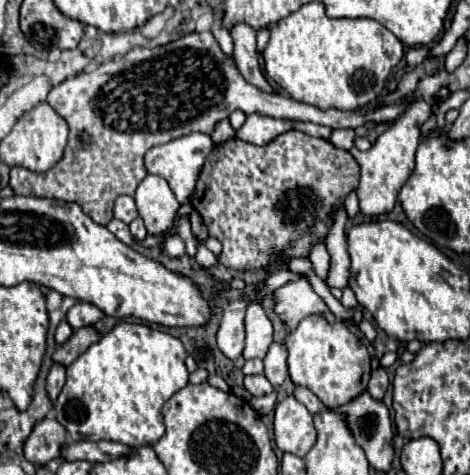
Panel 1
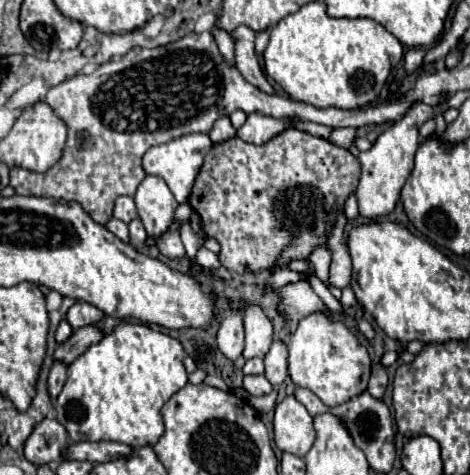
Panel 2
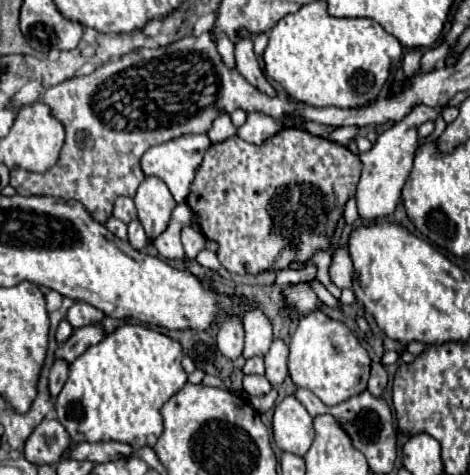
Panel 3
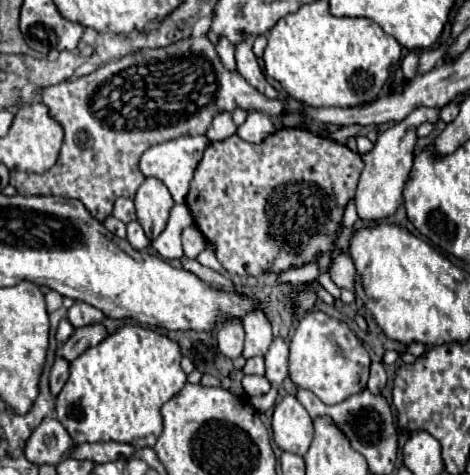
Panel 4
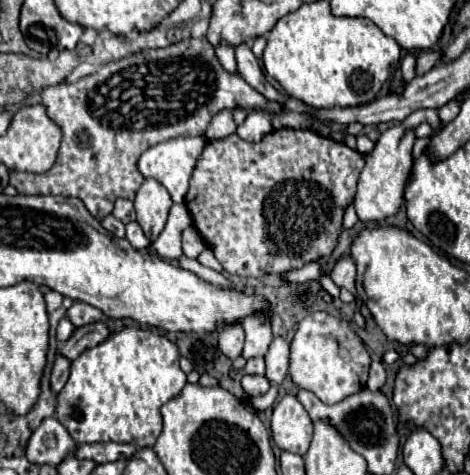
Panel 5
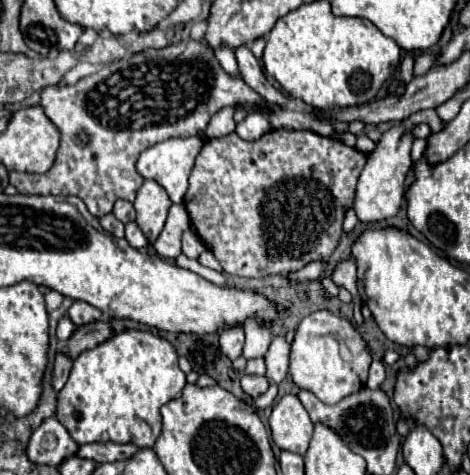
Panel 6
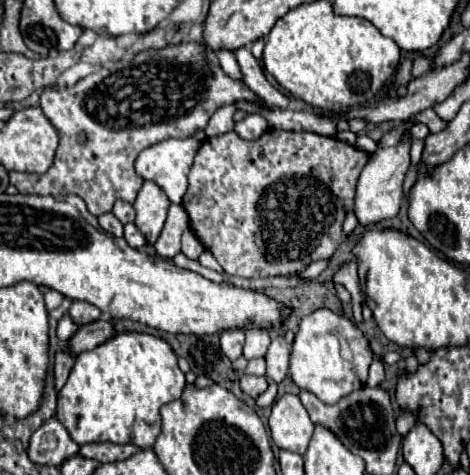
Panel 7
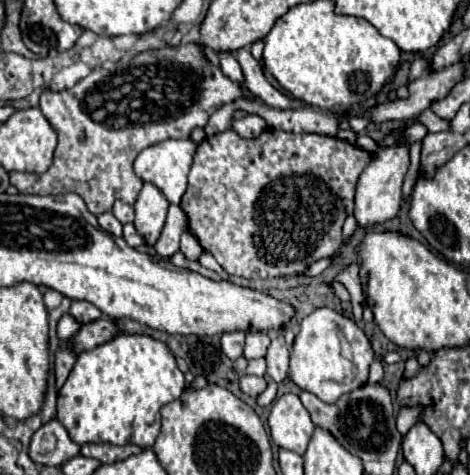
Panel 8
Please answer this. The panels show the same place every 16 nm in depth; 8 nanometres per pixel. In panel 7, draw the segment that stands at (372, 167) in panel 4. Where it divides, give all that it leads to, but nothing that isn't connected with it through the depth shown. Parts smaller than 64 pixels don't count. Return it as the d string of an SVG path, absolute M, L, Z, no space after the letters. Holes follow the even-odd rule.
M432 108L424 110L424 112L418 112L416 116L408 118L406 122L402 122L400 126L388 130L382 140L378 142L378 148L376 152L370 154L368 158L368 164L364 166L360 178L358 178L358 188L356 188L356 204L354 204L354 212L356 212L356 218L360 224L374 224L374 222L382 222L386 218L392 218L398 214L400 210L400 204L402 204L402 198L404 198L404 190L402 190L402 184L404 184L404 178L406 178L406 172L410 168L410 146L412 146L412 138L408 134L408 130L418 124L418 122L424 122L432 132L440 132L446 128L446 122L442 122L436 112Z

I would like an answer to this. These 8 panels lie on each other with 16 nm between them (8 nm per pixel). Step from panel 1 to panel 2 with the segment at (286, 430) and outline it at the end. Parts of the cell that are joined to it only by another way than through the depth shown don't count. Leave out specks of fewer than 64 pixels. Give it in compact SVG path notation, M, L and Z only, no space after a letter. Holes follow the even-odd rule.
M286 396L274 414L274 442L282 452L306 456L316 440L310 412L294 398Z

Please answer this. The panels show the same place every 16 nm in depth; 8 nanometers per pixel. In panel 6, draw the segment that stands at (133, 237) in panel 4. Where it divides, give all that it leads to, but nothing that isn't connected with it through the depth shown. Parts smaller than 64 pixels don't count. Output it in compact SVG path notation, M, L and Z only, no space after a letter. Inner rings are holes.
M136 222L126 224L126 240L133 248L140 249L140 238L144 238L140 226Z

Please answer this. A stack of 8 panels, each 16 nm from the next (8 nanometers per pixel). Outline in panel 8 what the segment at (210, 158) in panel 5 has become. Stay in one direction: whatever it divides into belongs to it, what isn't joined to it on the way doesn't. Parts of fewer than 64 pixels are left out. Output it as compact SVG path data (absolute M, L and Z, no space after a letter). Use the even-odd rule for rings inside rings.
M268 128L258 138L246 140L234 130L222 132L200 142L188 174L188 190L180 206L188 216L190 232L230 276L296 276L302 274L308 264L330 258L342 244L342 224L352 212L358 176L370 158L372 154L366 150L340 138L320 134L296 134Z

